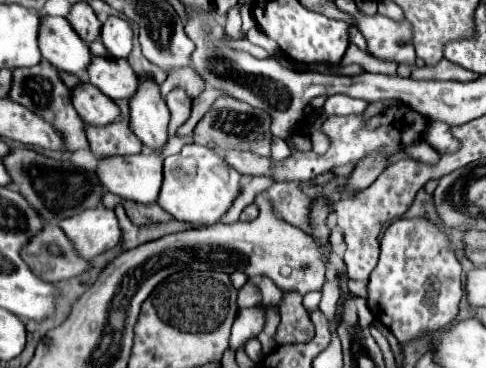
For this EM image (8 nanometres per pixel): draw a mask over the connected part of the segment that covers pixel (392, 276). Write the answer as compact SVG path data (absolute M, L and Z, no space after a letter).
M400 218L388 226L388 230L382 236L382 248L380 248L380 260L378 266L370 274L368 282L368 296L366 304L370 312L402 342L410 342L418 338L422 332L438 330L446 324L450 324L458 316L458 304L462 300L462 266L456 260L454 252L450 250L450 244L432 222L424 218Z

